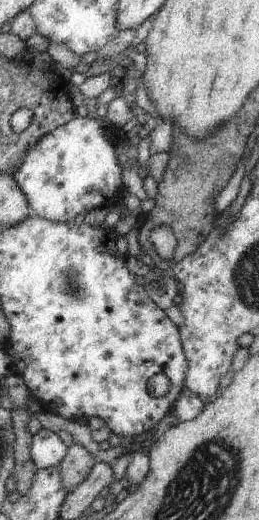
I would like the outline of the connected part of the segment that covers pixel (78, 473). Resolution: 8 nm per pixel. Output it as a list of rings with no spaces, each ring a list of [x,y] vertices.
[[[74,443],[68,447],[66,456],[59,464],[59,473],[68,490],[78,486],[90,474],[94,466],[92,454],[83,446]]]

